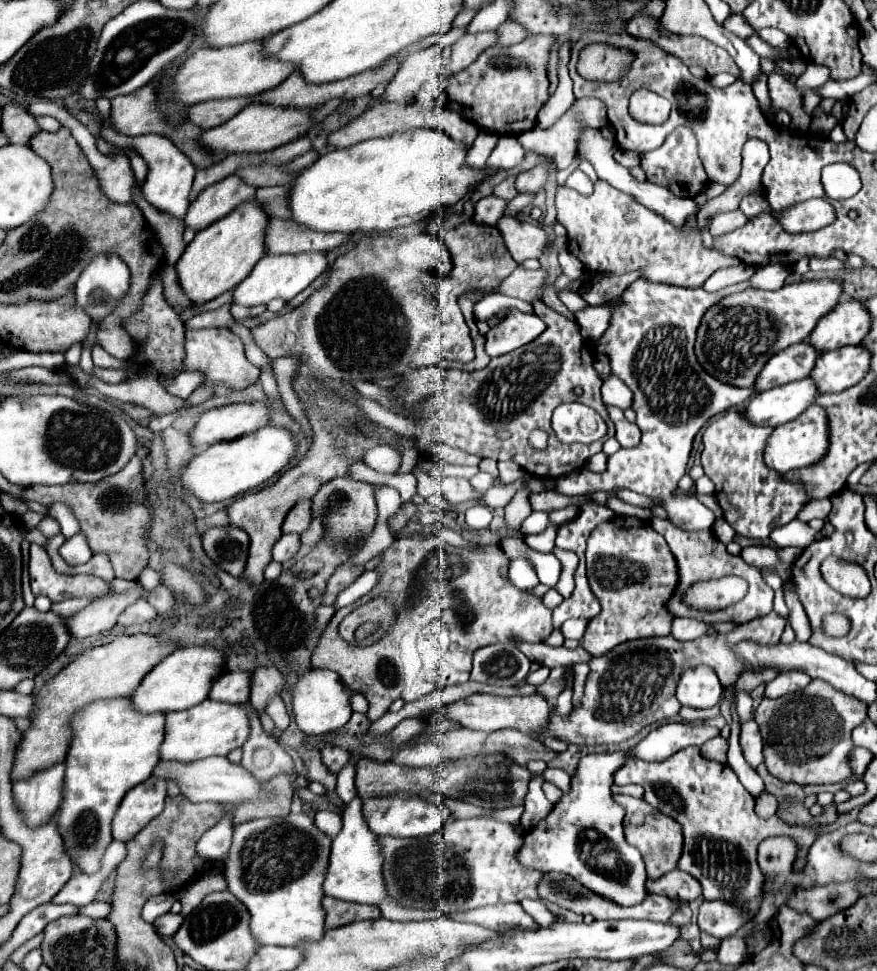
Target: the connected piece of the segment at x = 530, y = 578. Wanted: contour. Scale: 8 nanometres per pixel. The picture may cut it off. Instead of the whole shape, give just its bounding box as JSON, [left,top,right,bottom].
[510,559,540,591]

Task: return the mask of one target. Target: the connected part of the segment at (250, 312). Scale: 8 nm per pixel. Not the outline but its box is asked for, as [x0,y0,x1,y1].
[232,305,266,319]

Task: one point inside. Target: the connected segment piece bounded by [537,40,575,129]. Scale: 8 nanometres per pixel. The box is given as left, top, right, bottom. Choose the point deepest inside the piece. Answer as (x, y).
(558, 103)

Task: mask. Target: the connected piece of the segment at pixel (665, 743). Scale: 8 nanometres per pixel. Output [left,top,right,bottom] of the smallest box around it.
[632,723,720,761]

